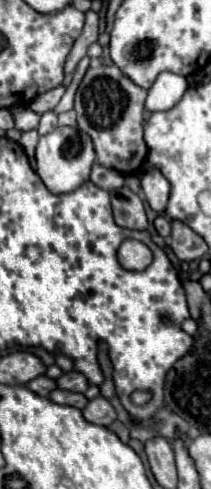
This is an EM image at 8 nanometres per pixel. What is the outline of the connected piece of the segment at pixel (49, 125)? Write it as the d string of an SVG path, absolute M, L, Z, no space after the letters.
M45 112L45 114L41 116L41 122L39 122L39 134L43 136L43 134L55 130L55 128L57 128L57 114Z

